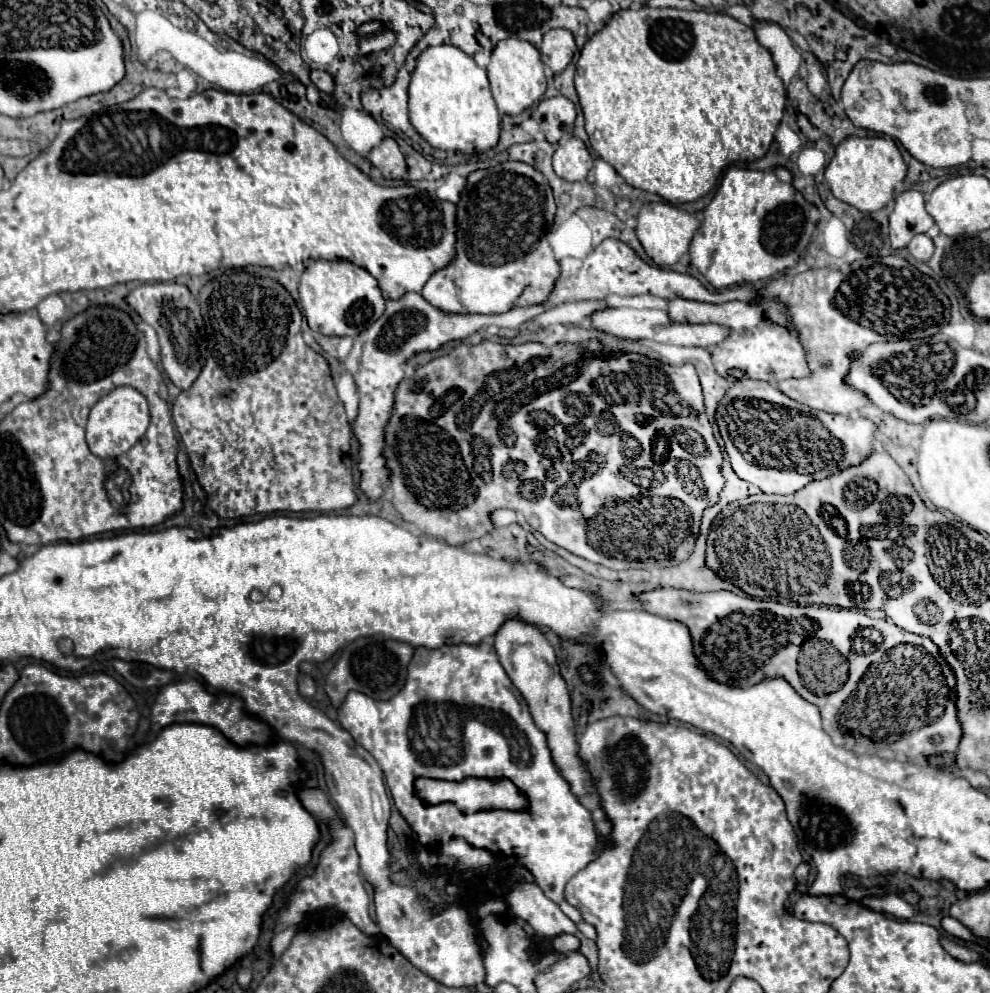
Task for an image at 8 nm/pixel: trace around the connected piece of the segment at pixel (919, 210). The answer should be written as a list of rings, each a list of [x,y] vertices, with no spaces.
[[[917,190],[901,192],[889,216],[889,240],[893,250],[903,250],[917,234],[927,234],[935,220],[923,206],[923,194]]]

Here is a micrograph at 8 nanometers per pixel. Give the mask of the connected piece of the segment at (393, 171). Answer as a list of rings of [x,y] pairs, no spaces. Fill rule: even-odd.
[[[385,138],[379,146],[375,146],[367,160],[383,174],[383,178],[403,178],[407,174],[407,164],[405,158],[393,138]]]

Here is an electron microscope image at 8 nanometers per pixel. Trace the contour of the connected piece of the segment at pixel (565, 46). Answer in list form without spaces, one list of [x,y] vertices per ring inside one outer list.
[[[555,28],[549,30],[543,36],[543,44],[541,44],[541,60],[555,72],[563,72],[567,68],[567,64],[573,60],[574,54],[578,48],[573,34],[569,30],[563,28]]]

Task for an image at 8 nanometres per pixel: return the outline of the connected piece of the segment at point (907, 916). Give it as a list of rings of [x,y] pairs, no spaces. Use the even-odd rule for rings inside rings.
[[[887,894],[887,896],[869,896],[869,898],[863,898],[859,900],[865,908],[871,908],[871,910],[877,910],[877,912],[889,912],[893,914],[895,918],[902,920],[911,920],[917,912],[915,908],[899,894]]]

